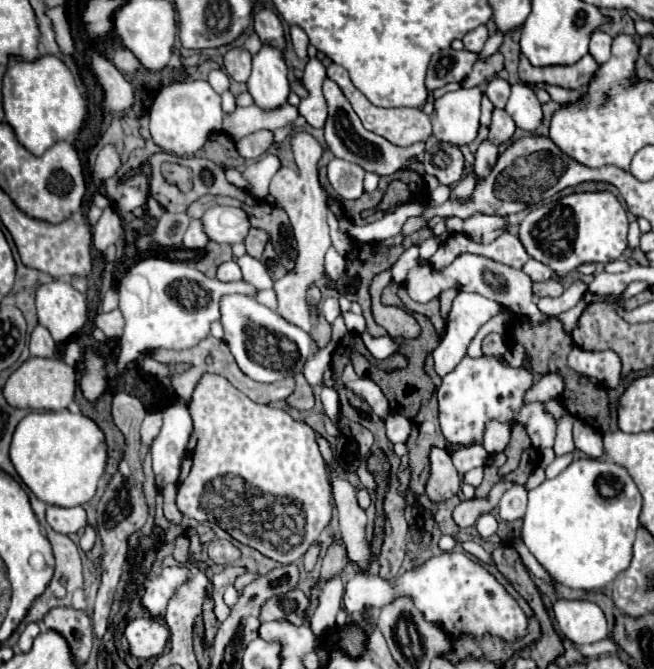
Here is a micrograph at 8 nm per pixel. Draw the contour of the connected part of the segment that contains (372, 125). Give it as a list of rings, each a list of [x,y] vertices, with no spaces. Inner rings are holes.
[[[331,64],[331,66],[327,68],[327,76],[329,76],[333,82],[337,82],[337,86],[345,92],[345,98],[349,100],[349,104],[353,106],[353,110],[357,112],[357,116],[361,118],[363,126],[365,126],[369,132],[383,136],[385,140],[389,140],[389,142],[395,144],[395,146],[411,146],[411,144],[423,142],[423,140],[427,140],[427,138],[431,136],[431,120],[429,120],[429,116],[427,116],[423,110],[419,110],[419,108],[379,108],[379,106],[371,104],[371,102],[353,86],[353,82],[351,82],[351,78],[349,78],[349,72],[347,72],[343,66],[339,66],[339,64]]]

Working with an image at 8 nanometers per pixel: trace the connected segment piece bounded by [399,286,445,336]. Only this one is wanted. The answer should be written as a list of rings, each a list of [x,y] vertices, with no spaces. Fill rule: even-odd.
[[[399,286],[399,298],[403,300],[403,304],[405,304],[411,312],[419,312],[419,314],[425,314],[427,318],[431,318],[431,322],[433,322],[437,334],[443,336],[443,332],[445,332],[445,322],[443,322],[443,318],[441,318],[441,314],[439,314],[439,300],[437,300],[437,298],[431,300],[431,302],[427,302],[427,304],[417,304],[417,302],[413,302],[413,300],[409,298],[409,294],[407,294],[407,290],[405,290],[403,286]]]

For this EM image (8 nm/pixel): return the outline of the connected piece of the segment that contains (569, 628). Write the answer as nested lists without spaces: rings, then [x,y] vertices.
[[[555,600],[557,626],[575,644],[593,644],[609,636],[601,608],[589,600]]]

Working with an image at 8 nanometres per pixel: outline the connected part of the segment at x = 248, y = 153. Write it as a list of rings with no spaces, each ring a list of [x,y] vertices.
[[[261,130],[261,132],[257,132],[257,134],[251,134],[251,136],[247,136],[247,138],[241,138],[241,140],[237,142],[237,150],[239,150],[239,154],[241,154],[243,158],[253,160],[253,158],[257,158],[259,154],[263,154],[271,144],[273,144],[273,134],[271,134],[269,130]]]

